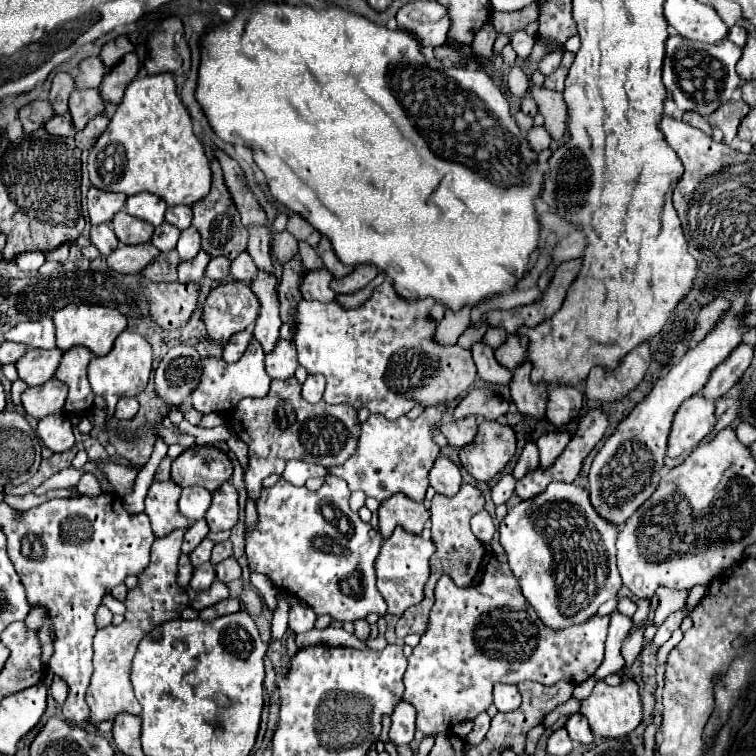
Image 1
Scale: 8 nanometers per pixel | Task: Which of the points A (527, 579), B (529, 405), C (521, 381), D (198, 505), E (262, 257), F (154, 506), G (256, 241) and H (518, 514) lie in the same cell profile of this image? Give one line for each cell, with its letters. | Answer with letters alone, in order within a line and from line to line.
A H
B C
D
E G
F

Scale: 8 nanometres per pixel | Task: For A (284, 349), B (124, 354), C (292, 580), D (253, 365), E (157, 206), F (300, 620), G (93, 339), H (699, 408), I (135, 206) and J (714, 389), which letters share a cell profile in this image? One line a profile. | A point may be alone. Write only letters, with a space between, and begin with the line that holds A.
A
B
C
D
E I
F
G
H
J

